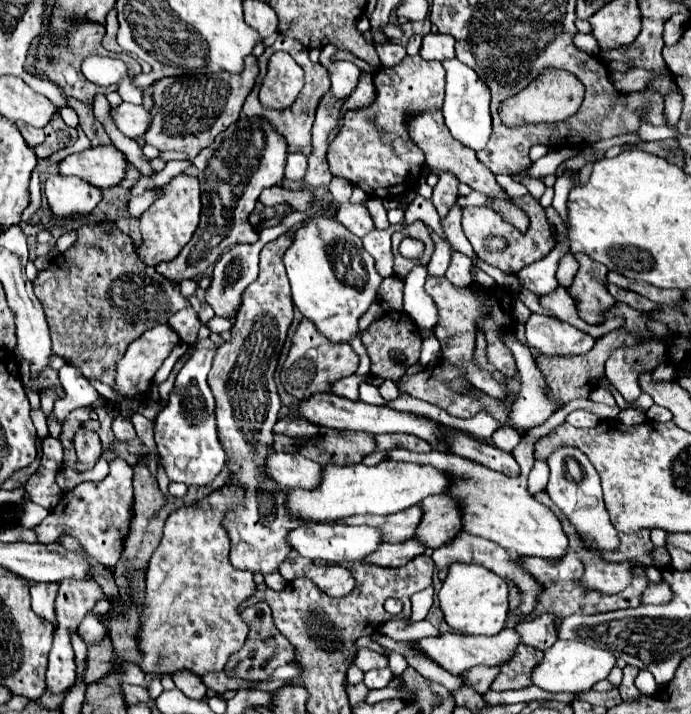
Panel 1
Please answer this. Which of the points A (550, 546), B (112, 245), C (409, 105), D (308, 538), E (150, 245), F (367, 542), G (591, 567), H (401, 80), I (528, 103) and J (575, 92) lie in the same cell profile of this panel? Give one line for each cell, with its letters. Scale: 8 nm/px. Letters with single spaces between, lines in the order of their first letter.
A
B
C H
D F
E
G
I J

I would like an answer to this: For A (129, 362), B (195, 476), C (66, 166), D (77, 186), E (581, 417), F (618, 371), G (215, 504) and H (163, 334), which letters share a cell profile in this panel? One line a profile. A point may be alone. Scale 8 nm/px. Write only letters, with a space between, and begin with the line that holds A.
A H
B
C
D
E
F
G

